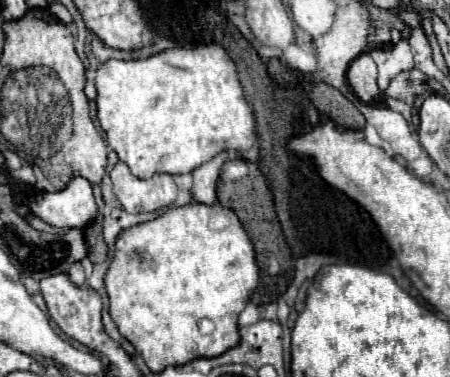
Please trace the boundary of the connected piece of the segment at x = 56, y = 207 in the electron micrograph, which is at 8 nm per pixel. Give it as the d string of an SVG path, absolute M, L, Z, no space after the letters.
M74 178L64 190L30 196L30 210L50 226L84 230L98 214L92 186L86 178Z

